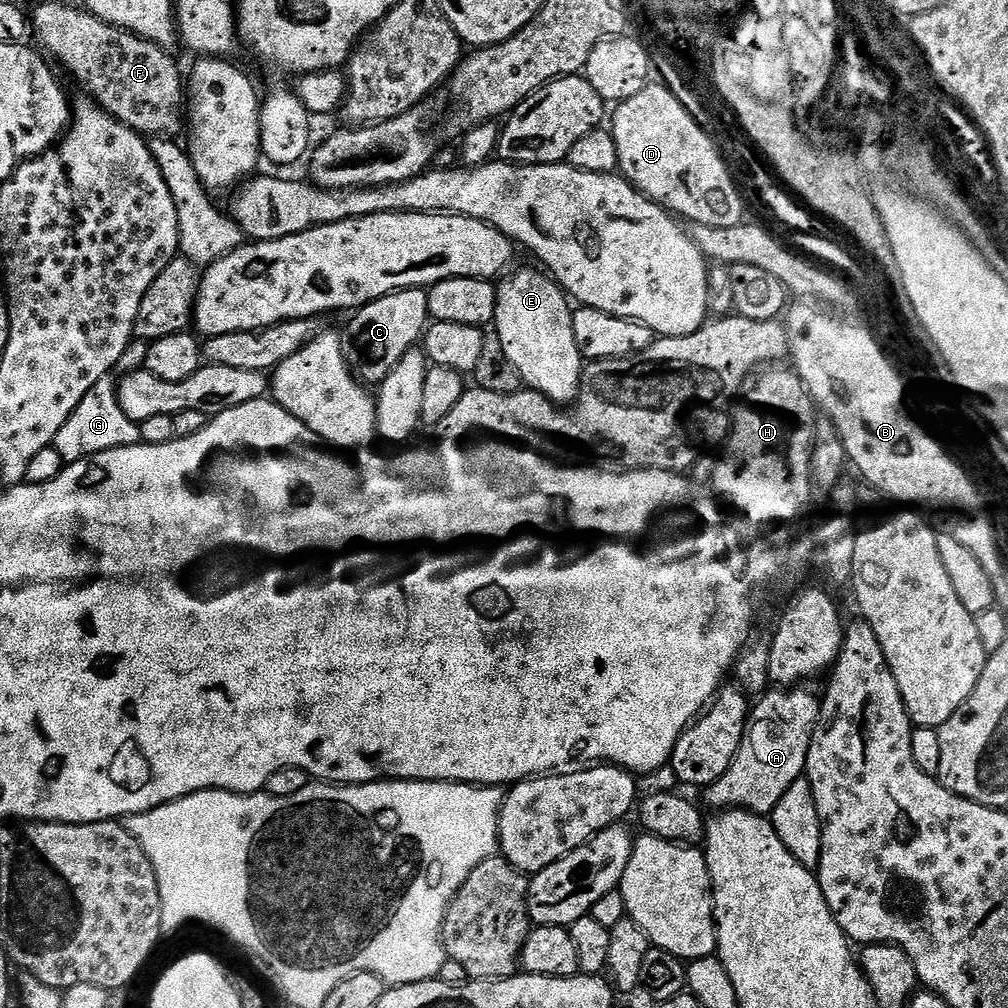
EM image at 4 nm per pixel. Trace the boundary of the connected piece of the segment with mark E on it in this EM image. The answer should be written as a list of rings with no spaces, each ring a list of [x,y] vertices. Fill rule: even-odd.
[[[516,272],[499,281],[494,330],[517,377],[524,379],[531,391],[541,392],[553,404],[568,406],[580,392],[582,371],[578,342],[574,342],[574,308],[551,275],[540,272]]]

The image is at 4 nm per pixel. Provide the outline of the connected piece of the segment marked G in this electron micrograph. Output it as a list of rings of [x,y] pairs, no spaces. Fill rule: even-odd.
[[[106,375],[99,380],[94,390],[90,390],[90,394],[86,394],[86,398],[78,402],[74,414],[66,418],[66,426],[58,430],[54,446],[58,454],[62,454],[65,464],[73,464],[94,454],[102,454],[102,450],[114,450],[141,443],[140,425],[126,418],[126,414],[122,414],[122,406],[118,406],[116,393],[117,381],[112,379],[111,375]]]

